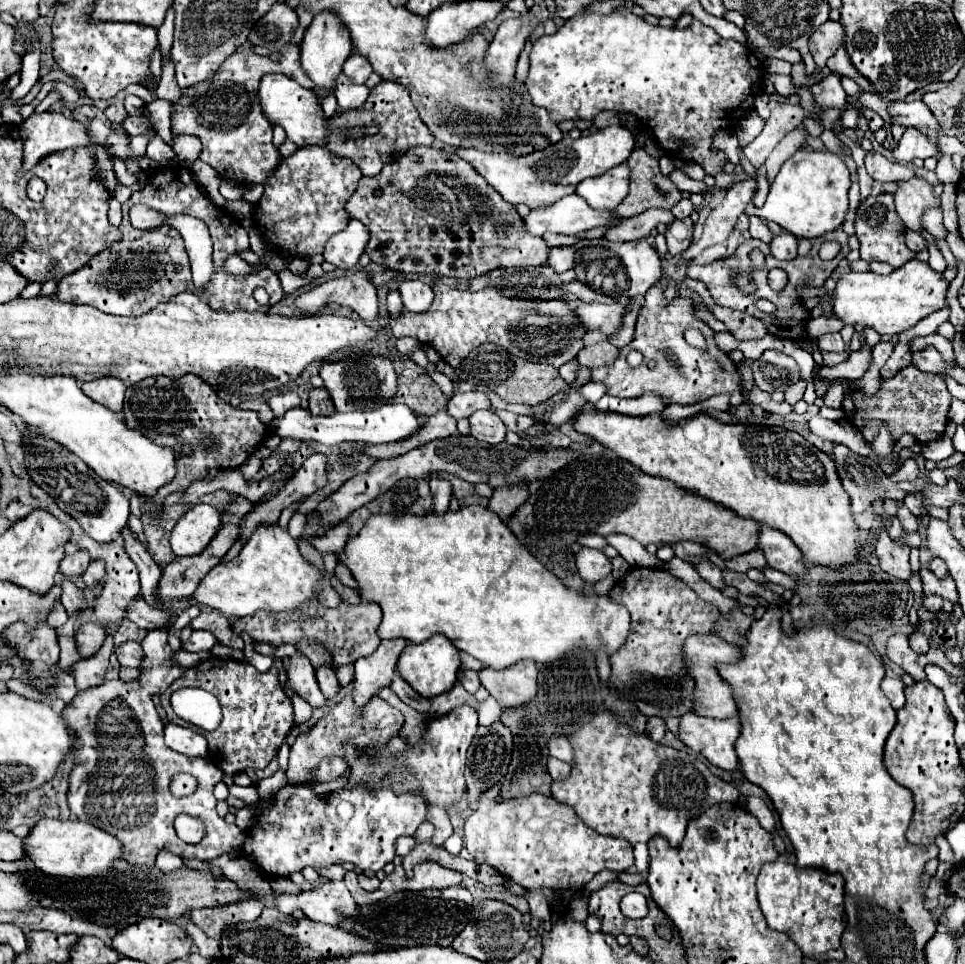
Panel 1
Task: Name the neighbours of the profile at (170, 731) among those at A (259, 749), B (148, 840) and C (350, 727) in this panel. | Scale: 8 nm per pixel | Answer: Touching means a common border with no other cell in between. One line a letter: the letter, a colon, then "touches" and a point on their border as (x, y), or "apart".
A: touches (206, 742)
B: touches (176, 750)
C: apart

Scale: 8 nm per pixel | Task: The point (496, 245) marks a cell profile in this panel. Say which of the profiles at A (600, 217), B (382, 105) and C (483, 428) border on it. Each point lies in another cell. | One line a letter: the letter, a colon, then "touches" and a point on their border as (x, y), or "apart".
A: touches (529, 232)
B: touches (397, 158)
C: apart

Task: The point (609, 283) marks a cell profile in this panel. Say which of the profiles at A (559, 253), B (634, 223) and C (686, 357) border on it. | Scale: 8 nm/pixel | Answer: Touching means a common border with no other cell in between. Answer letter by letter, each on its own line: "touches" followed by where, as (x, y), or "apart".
A: touches (574, 256)
B: touches (622, 241)
C: touches (652, 286)

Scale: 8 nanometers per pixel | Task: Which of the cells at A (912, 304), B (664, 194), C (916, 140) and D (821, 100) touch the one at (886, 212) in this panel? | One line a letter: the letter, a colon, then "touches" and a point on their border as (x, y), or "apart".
A: touches (905, 263)
B: apart
C: apart
D: apart

